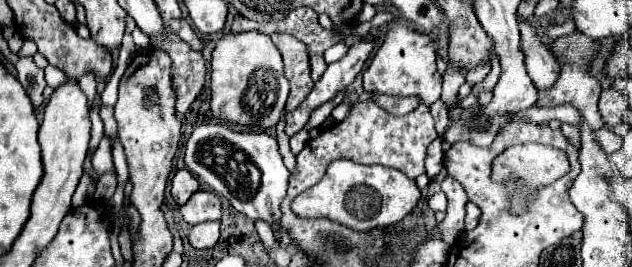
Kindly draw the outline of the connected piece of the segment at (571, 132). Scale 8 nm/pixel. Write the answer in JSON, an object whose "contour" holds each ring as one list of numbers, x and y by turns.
{"contour":[[561,124,561,132,563,132,563,136,567,138,567,142,571,142,573,146,577,146,577,148,579,148,579,138,581,138,581,134,579,134,577,126,571,126,571,124]]}

